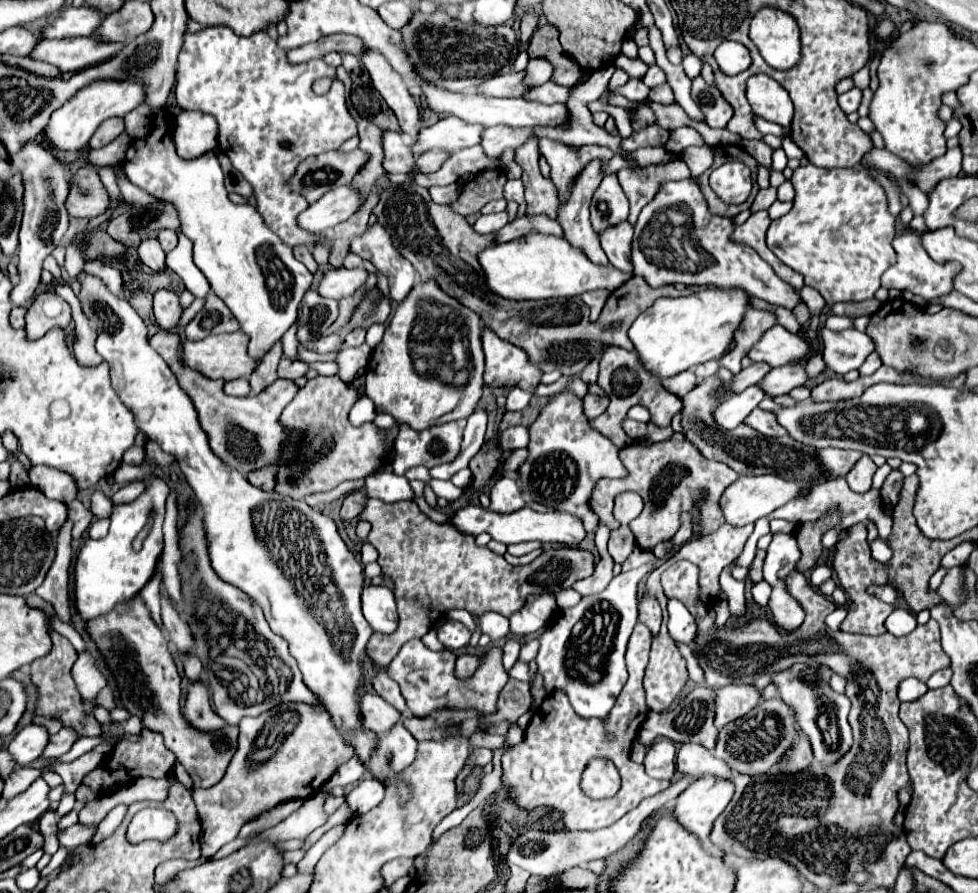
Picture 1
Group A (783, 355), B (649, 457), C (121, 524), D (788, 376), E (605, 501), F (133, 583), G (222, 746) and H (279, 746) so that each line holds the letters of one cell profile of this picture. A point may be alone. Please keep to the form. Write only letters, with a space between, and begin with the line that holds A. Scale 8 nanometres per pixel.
A
B E
C F
D
G
H

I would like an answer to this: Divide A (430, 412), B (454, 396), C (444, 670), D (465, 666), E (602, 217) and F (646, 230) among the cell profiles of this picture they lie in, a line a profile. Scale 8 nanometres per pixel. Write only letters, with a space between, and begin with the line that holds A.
A B
C
D
E
F

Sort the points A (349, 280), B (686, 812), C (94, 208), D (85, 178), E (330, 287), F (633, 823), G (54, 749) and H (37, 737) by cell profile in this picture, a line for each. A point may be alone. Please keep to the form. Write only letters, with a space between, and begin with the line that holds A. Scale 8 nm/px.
A E
B
C D
F
G
H

